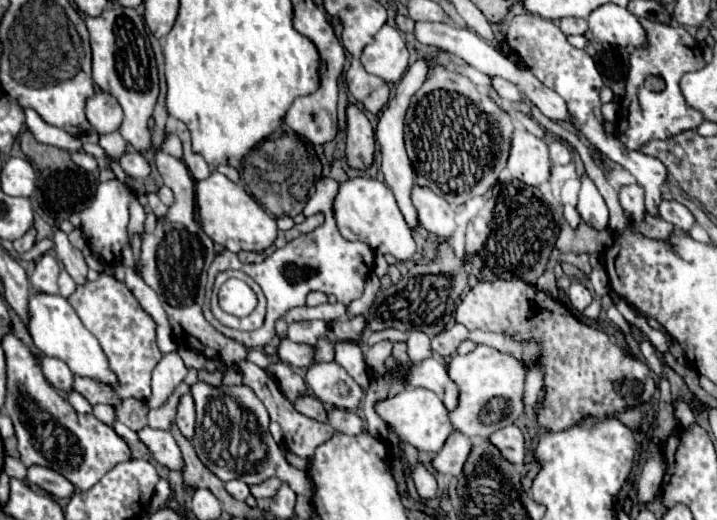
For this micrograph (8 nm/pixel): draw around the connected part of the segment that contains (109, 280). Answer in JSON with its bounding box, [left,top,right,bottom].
[68,272,162,406]

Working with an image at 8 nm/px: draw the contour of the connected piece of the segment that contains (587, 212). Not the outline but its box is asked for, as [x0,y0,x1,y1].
[578,174,608,230]

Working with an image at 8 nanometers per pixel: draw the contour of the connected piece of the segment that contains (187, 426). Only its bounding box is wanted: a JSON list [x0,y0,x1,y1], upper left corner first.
[175,393,196,440]

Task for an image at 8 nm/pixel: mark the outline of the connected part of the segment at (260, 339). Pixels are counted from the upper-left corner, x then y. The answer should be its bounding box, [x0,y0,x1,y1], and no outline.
[204,178,374,350]

